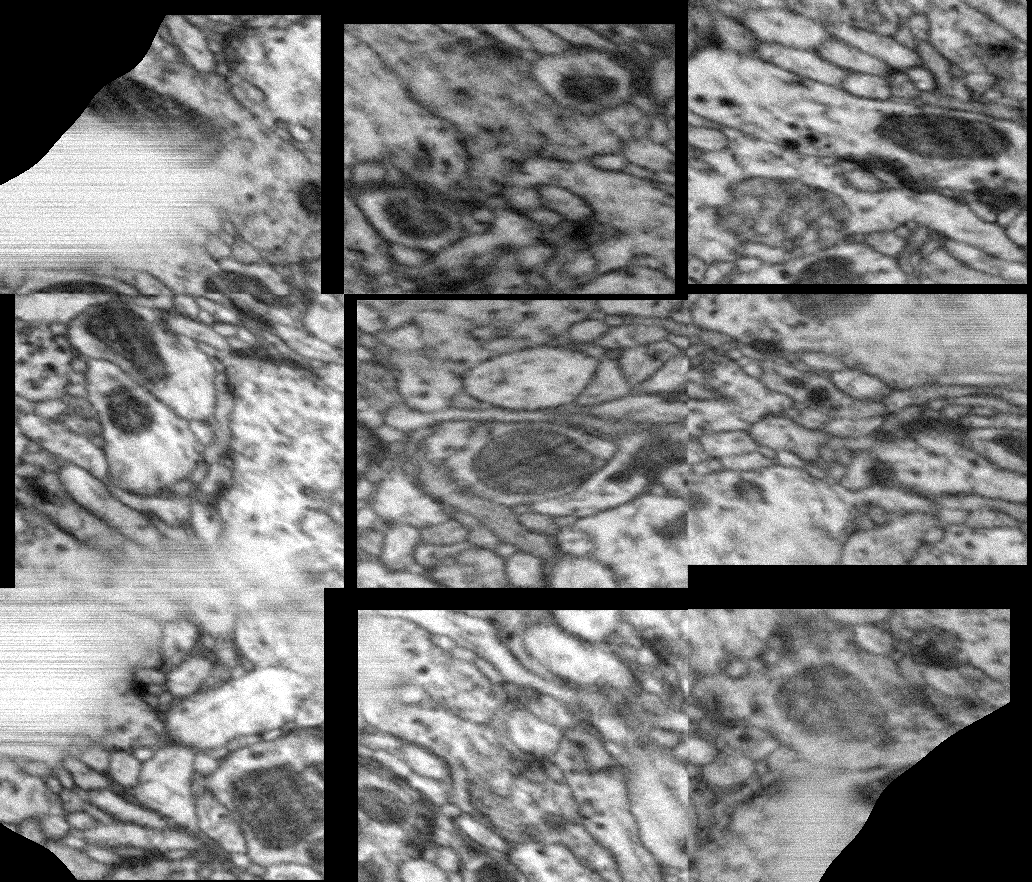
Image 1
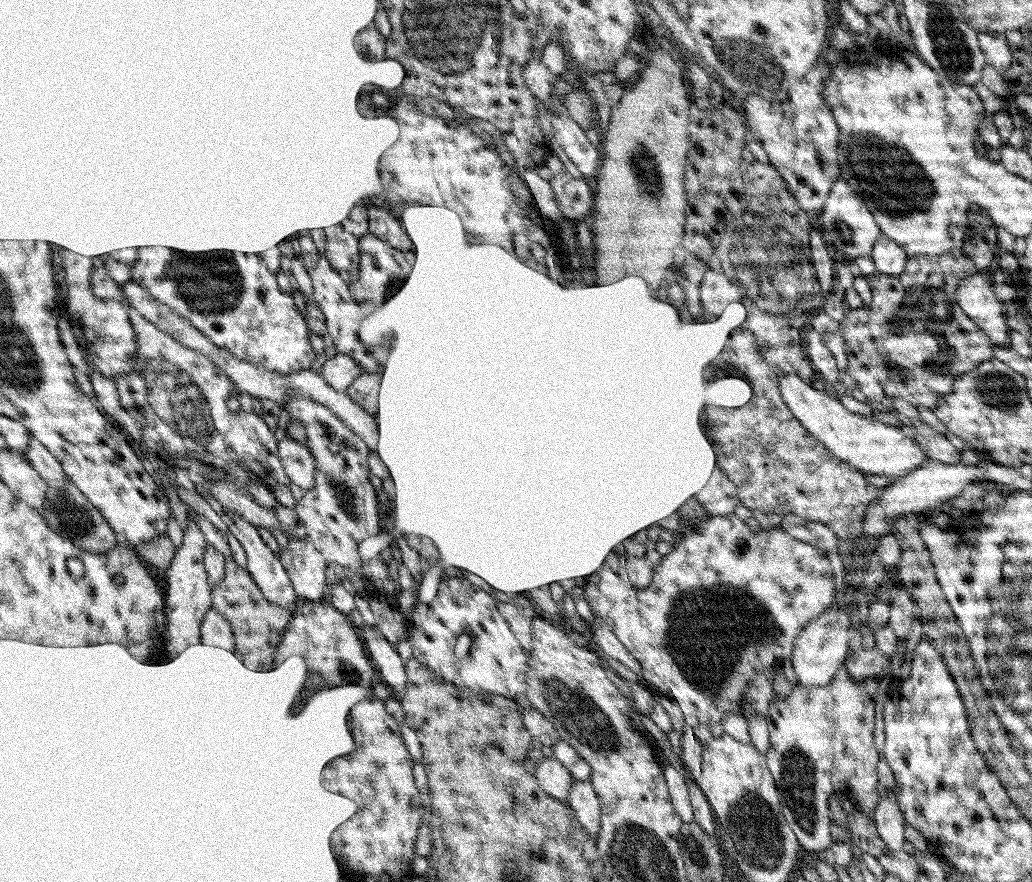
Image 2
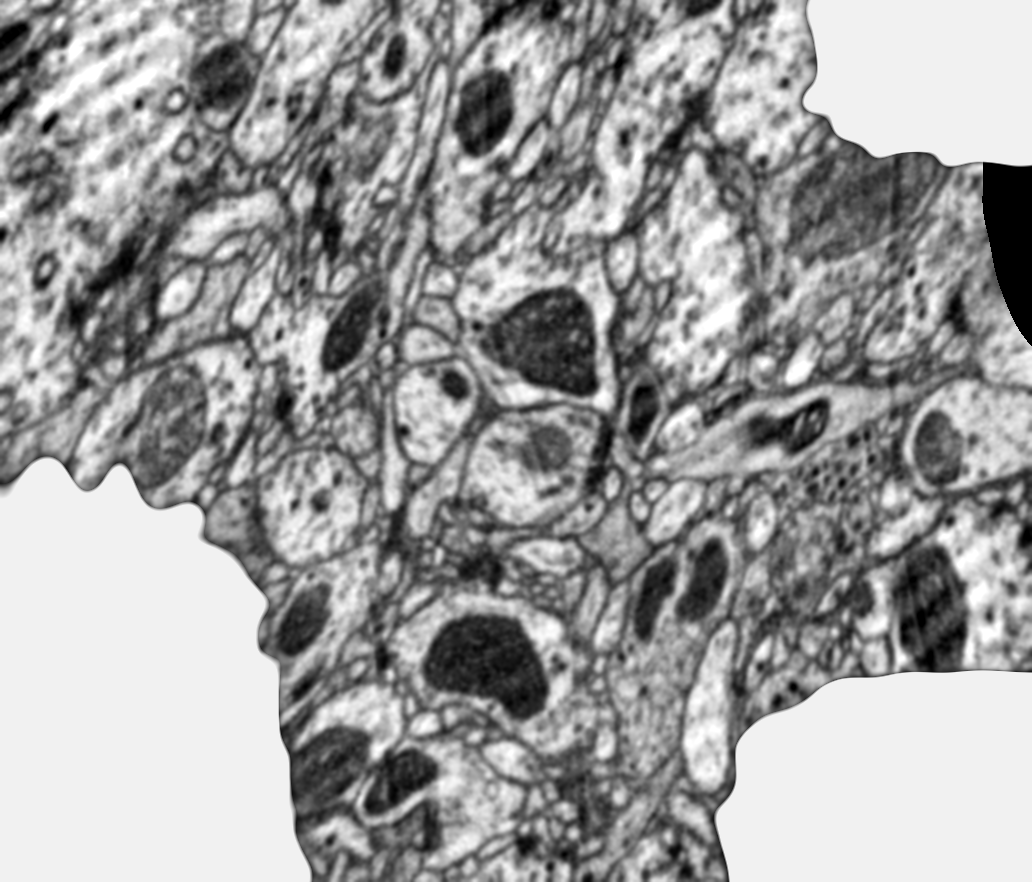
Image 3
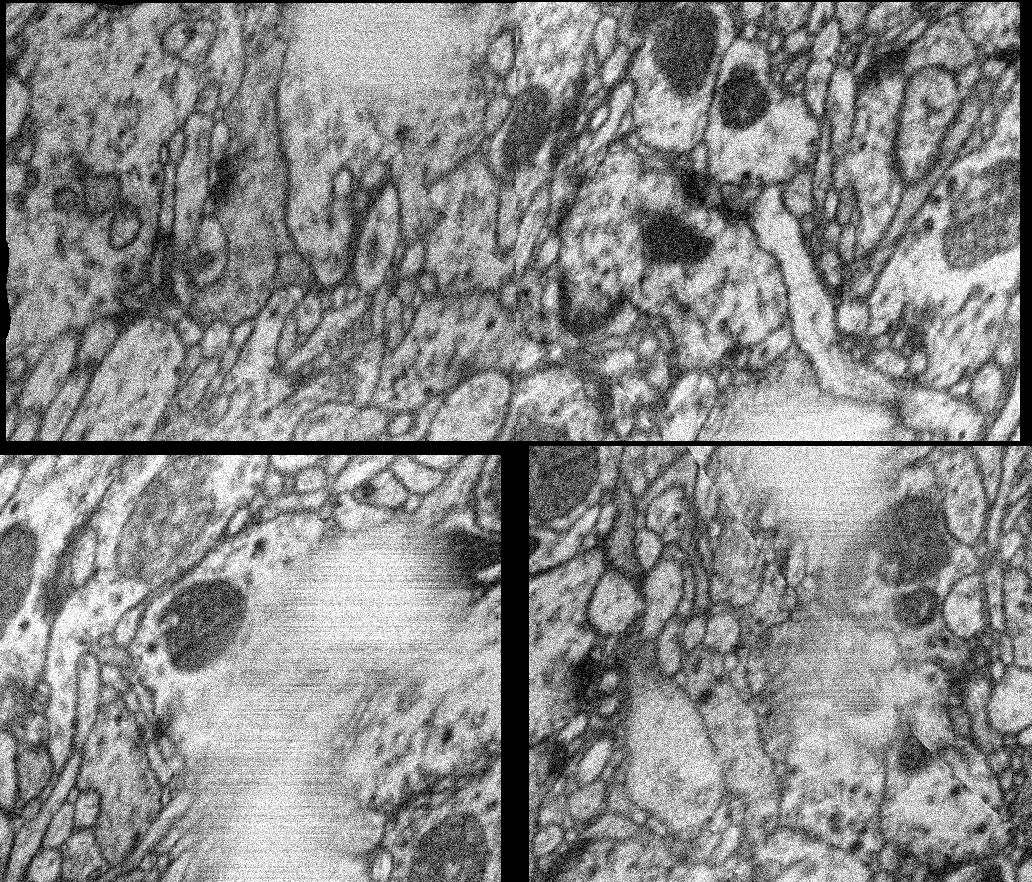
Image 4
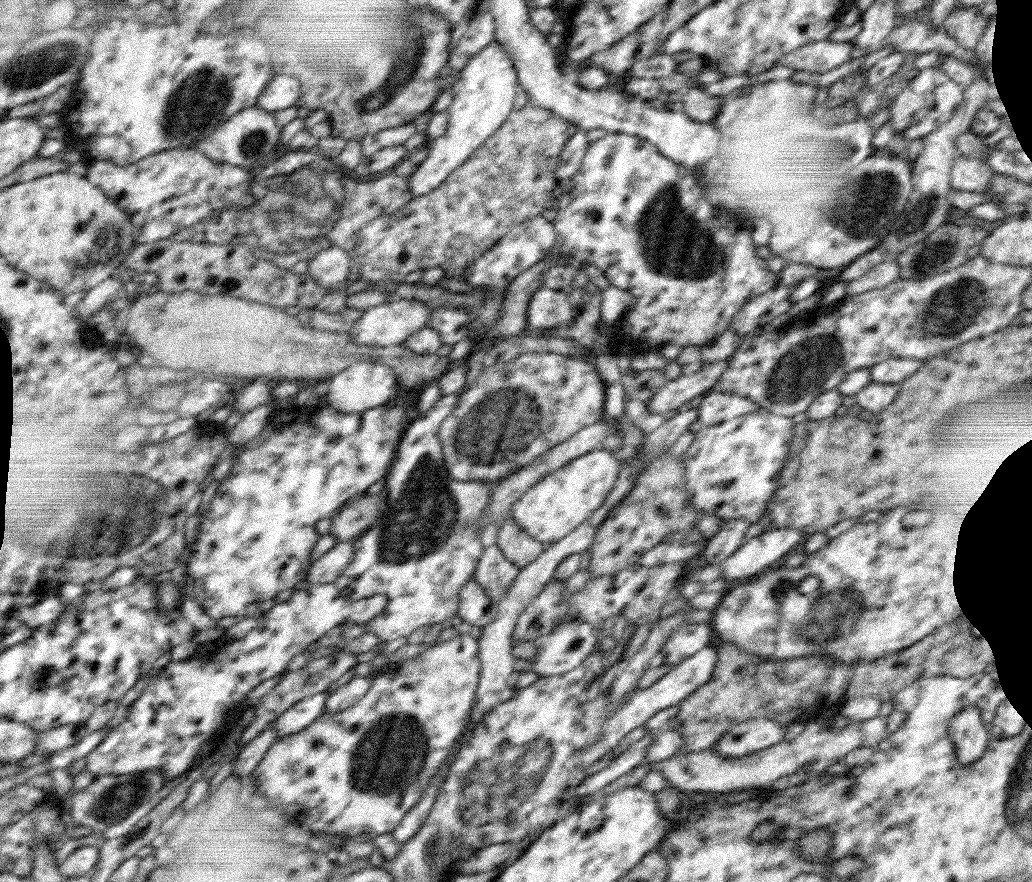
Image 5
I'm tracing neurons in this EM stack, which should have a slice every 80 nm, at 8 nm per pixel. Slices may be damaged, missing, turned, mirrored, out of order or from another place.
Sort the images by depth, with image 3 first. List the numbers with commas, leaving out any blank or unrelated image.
3, 2, 5, 4, 1

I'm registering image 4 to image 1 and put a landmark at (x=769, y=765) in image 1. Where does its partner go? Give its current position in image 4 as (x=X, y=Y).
(x=552, y=840)

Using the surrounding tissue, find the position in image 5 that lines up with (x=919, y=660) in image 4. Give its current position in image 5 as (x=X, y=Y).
(x=267, y=60)

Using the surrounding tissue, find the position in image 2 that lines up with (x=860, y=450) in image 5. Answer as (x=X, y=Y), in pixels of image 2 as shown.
(x=490, y=757)

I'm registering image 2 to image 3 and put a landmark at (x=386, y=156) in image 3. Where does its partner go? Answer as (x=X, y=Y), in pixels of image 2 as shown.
(x=199, y=389)

